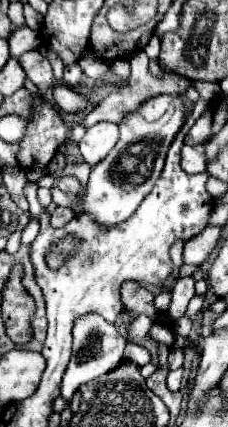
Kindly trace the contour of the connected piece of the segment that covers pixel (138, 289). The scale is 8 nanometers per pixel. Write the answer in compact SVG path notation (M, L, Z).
M124 282L124 286L122 286L122 304L134 316L146 314L154 324L162 324L162 326L174 330L174 322L170 318L166 318L164 312L158 312L154 308L154 296L146 288L142 288L138 282Z

